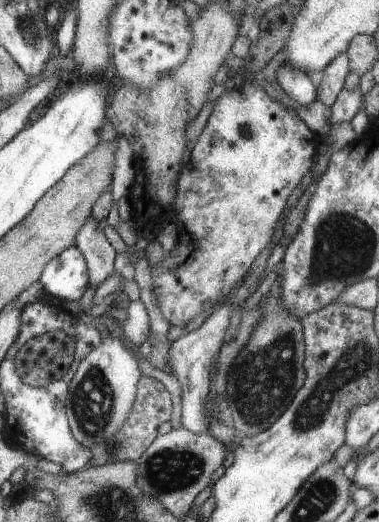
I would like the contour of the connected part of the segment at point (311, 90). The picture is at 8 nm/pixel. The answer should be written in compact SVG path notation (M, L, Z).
M281 64L275 71L278 86L301 105L309 105L316 97L316 89L311 84L309 76L296 67Z

